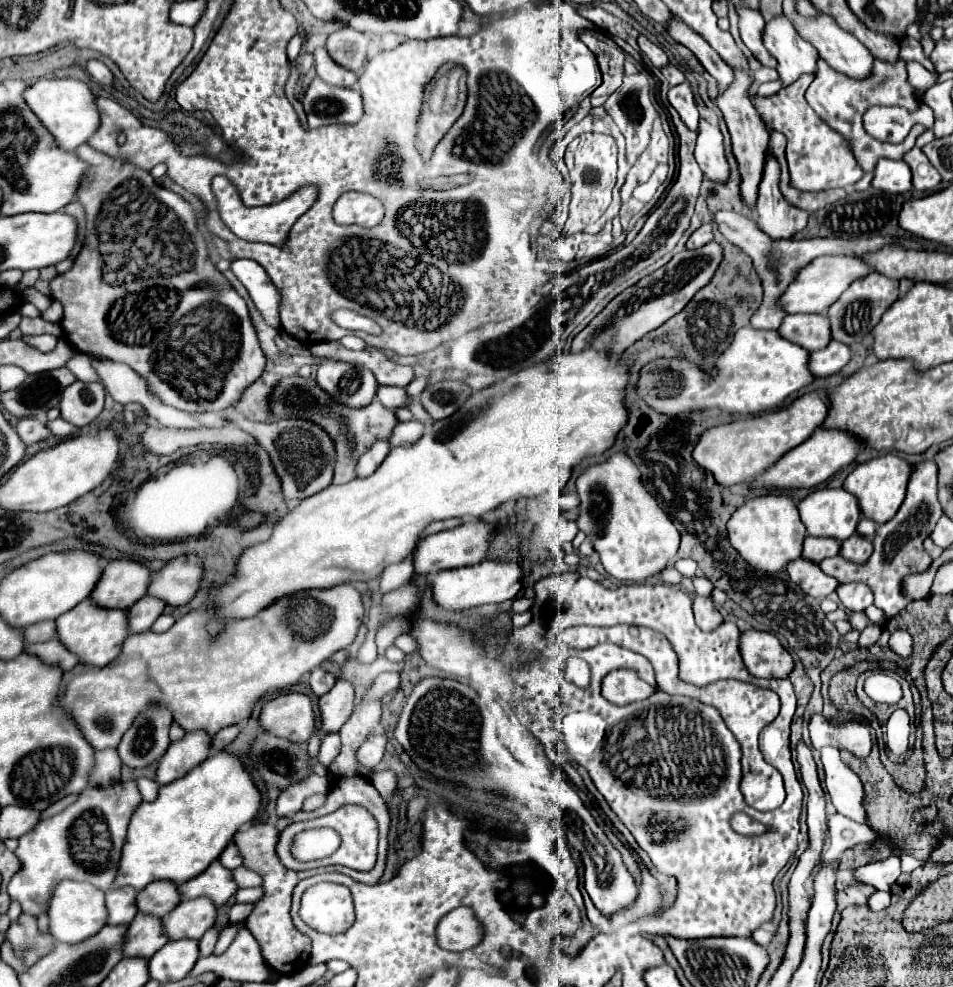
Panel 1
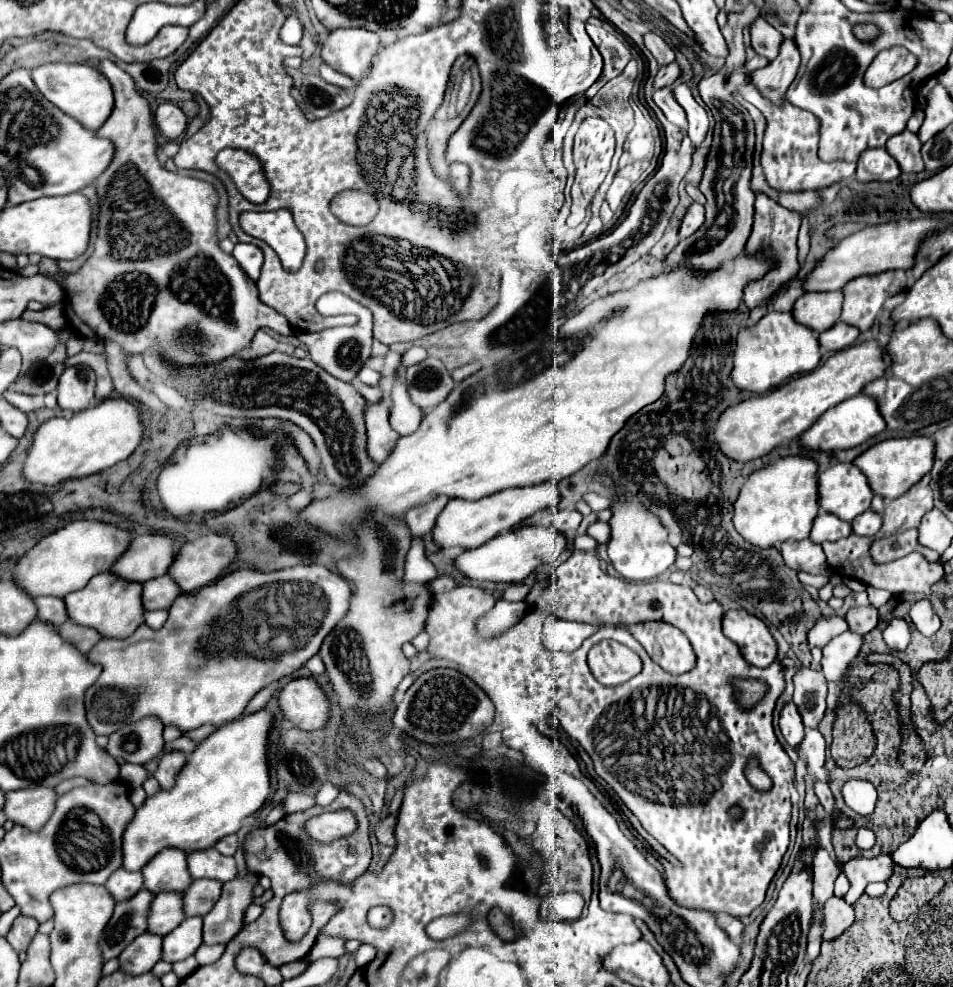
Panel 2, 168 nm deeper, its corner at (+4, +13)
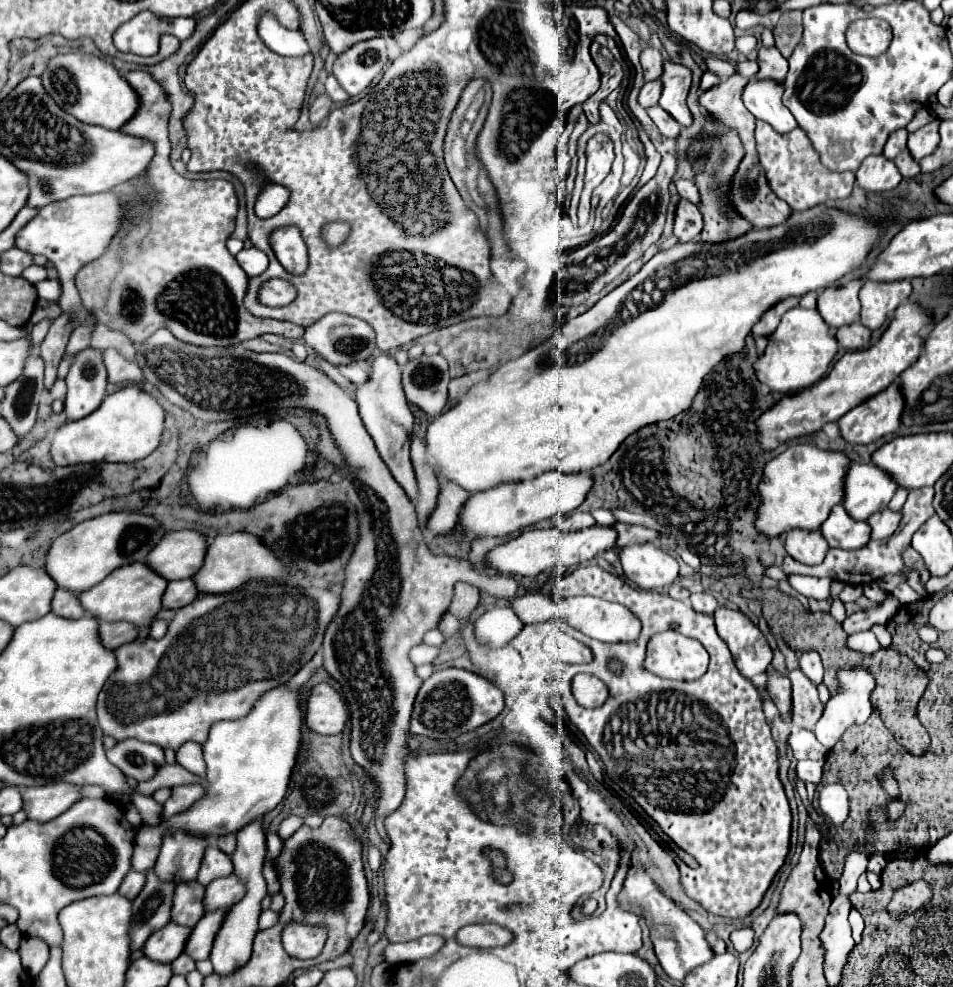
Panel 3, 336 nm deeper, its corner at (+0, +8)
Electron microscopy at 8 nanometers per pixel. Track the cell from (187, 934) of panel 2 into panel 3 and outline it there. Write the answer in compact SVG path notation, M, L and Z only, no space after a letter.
M226 908L224 910L214 910L212 914L204 914L198 924L192 928L186 946L184 946L184 954L188 954L192 960L204 960L210 956L212 950L212 940L224 920Z

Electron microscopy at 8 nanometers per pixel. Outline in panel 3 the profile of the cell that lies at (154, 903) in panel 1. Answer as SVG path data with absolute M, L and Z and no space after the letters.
M168 832L162 842L160 856L156 860L156 866L152 872L162 880L162 882L192 882L196 880L202 854L208 846L208 840L200 842L200 838L188 838L188 834Z

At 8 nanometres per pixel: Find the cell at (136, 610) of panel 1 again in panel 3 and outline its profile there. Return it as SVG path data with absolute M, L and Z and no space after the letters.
M176 580L168 582L168 588L162 596L162 608L164 610L178 610L182 606L188 606L198 596L196 586L190 580Z

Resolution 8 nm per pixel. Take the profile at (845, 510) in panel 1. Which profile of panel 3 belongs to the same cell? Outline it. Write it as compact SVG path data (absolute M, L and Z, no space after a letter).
M852 464L844 476L844 508L854 520L866 520L870 514L884 510L896 492L896 482L872 464Z

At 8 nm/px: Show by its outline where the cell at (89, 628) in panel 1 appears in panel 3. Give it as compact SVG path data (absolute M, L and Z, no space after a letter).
M134 562L132 566L116 568L100 584L82 592L78 596L78 600L80 600L82 608L92 618L96 618L100 622L130 622L138 628L140 638L148 638L150 626L162 608L160 600L162 600L162 594L166 590L166 584L168 582L164 578L160 578L158 574L154 574L144 562Z

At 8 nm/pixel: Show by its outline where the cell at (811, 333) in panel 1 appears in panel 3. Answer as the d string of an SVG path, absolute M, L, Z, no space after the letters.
M852 280L846 286L836 286L836 288L830 286L820 294L818 312L828 326L832 326L836 330L844 324L852 324L858 320L860 286L862 286L860 280Z

